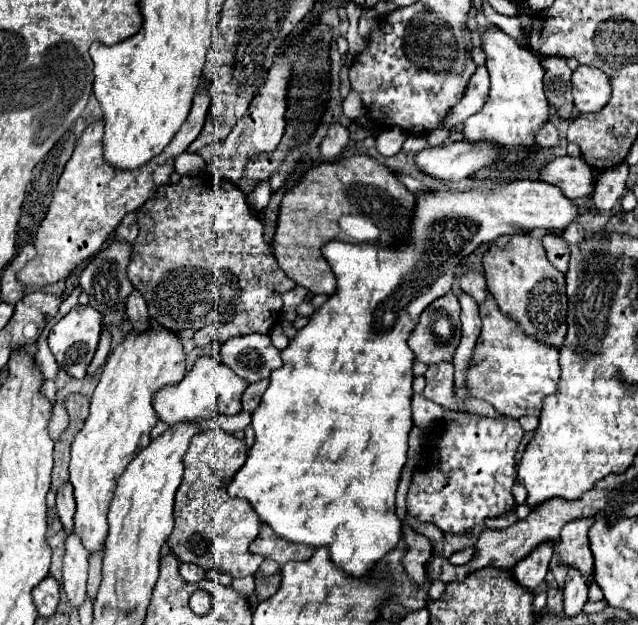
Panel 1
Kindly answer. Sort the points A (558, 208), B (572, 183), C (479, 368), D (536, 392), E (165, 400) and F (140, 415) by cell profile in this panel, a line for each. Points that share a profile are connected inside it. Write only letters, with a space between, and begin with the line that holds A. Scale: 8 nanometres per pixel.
A
B
C D
E
F

